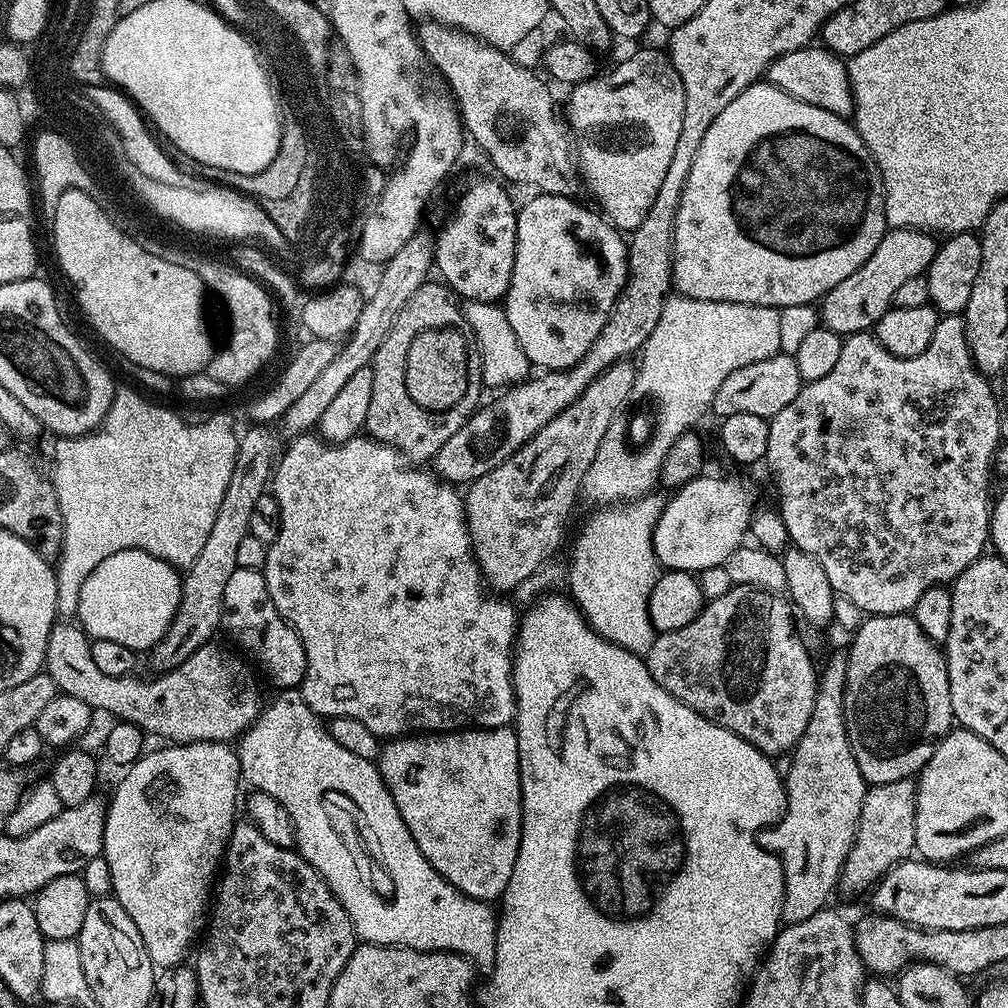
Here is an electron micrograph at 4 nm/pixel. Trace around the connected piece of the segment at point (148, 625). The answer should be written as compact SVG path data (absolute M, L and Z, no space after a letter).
M118 550L118 554L102 558L102 562L98 562L98 566L94 566L94 570L90 570L90 574L84 579L78 597L78 620L92 640L122 642L122 646L130 646L132 652L147 653L156 647L172 624L183 592L181 573L162 558L154 558L142 550Z

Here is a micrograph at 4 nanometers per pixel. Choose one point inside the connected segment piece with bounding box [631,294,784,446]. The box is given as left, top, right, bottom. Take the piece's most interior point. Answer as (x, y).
(697, 344)

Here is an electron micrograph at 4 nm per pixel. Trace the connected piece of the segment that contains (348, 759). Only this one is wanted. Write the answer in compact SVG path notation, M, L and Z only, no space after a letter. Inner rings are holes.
M284 690L277 696L280 697L269 708L267 705L261 711L258 719L245 730L244 735L238 741L236 757L240 759L240 775L247 783L249 780L253 784L251 786L253 789L270 794L270 798L278 798L278 802L282 802L282 806L286 806L286 814L290 814L290 818L294 822L296 848L300 857L326 881L332 893L338 898L338 902L342 902L357 937L370 944L394 944L423 952L457 952L464 959L472 961L481 973L491 973L496 966L496 929L498 927L498 916L493 905L462 894L462 890L450 886L450 882L446 882L446 878L439 876L434 870L434 866L430 866L430 862L426 862L426 858L422 854L422 850L418 850L418 842L414 842L402 814L398 814L398 806L394 806L394 798L380 777L379 767L373 761L358 758L358 754L350 754L350 750L338 746L338 742L334 742L334 738L322 723L321 717L310 710L310 706L304 701L304 697L299 691ZM330 788L354 792L340 800L342 808L370 810L370 814L374 814L374 818L376 818L376 828L380 830L380 840L382 840L382 846L386 848L386 854L382 854L382 856L388 856L388 860L390 860L390 870L396 878L396 892L398 892L394 906L388 906L384 912L384 928L380 926L380 900L374 896L368 896L368 890L364 890L364 886L356 884L356 878L338 878L340 872L352 872L352 870L348 870L348 866L344 866L344 862L336 862L336 860L340 860L338 858L340 854L336 848L334 832L332 832L330 824L326 822L322 810L316 808L316 802L314 802L320 792L324 792L324 790L330 792Z

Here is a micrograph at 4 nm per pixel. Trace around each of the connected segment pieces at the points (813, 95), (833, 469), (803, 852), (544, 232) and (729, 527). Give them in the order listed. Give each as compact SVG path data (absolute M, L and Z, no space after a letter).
M809 46L790 54L782 54L782 58L775 60L768 68L766 80L775 88L781 88L786 94L810 106L818 106L835 116L848 118L853 115L856 103L852 97L848 65L835 52L830 52L823 46Z
M947 313L941 315L935 326L930 346L914 358L890 354L871 331L855 332L852 336L844 337L842 355L830 369L830 374L826 374L826 378L807 381L790 406L778 410L778 414L769 419L770 446L766 446L764 460L772 471L772 480L780 495L778 511L788 531L788 539L795 547L822 562L822 570L826 570L826 578L830 578L832 591L837 597L854 602L861 613L868 616L902 616L911 613L926 590L951 585L962 574L962 570L966 570L966 566L985 555L990 540L988 475L993 475L996 450L1002 443L1000 404L988 380L991 379L985 373L978 371L969 352L963 317L957 313Z
M847 651L836 652L824 668L819 671L816 681L816 697L810 722L806 722L806 730L796 747L790 753L789 772L783 777L784 782L784 814L771 830L759 833L758 840L771 855L780 859L784 875L784 901L782 902L781 921L785 925L806 922L810 914L825 911L832 891L837 891L840 883L840 871L852 849L856 837L856 827L862 814L866 781L862 778L862 770L858 770L858 762L854 758L854 750L850 746L850 738L844 721L844 687L846 686L846 670L848 669Z
M546 192L533 196L533 200L519 205L516 214L514 270L502 307L529 365L537 364L537 369L545 372L561 372L574 367L598 338L628 280L628 246L625 237L599 211L575 204L573 197Z
M701 474L695 480L687 480L671 495L668 504L666 500L660 509L652 535L654 554L661 569L701 574L707 568L724 566L749 535L754 511L751 494L736 480Z

